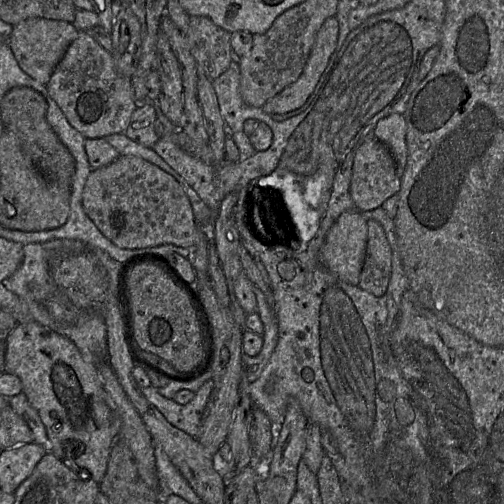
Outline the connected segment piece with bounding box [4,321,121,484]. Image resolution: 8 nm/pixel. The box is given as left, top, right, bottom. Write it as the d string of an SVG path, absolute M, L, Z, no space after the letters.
M29 321L17 323L9 333L4 369L20 379L22 392L37 410L46 429L48 452L100 484L111 448L118 440L121 419L106 403L96 363L86 361L67 337Z

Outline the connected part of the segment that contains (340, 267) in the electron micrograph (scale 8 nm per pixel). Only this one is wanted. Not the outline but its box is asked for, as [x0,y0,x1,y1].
[320,212,368,285]

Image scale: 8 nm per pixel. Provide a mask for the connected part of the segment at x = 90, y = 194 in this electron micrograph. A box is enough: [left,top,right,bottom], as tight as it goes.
[82,155,197,249]

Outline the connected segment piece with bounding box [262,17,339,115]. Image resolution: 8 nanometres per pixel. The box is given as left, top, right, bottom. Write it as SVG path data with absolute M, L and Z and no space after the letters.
M330 17L324 21L318 30L309 57L298 79L285 87L282 91L270 98L262 106L264 113L268 115L284 114L290 111L299 111L307 105L307 99L311 94L316 98L321 94L323 84L330 73L332 62L334 61L334 50L337 44L339 25L336 17Z

